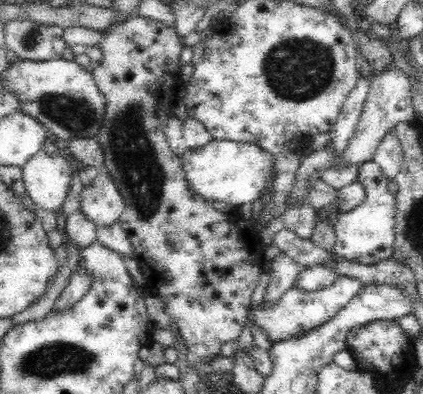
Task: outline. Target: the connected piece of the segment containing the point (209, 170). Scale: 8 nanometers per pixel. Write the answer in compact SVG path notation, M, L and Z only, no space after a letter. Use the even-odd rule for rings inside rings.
M211 140L195 151L188 150L181 156L186 181L191 189L206 201L221 201L239 208L254 202L268 185L268 178L277 169L276 157L252 142Z

